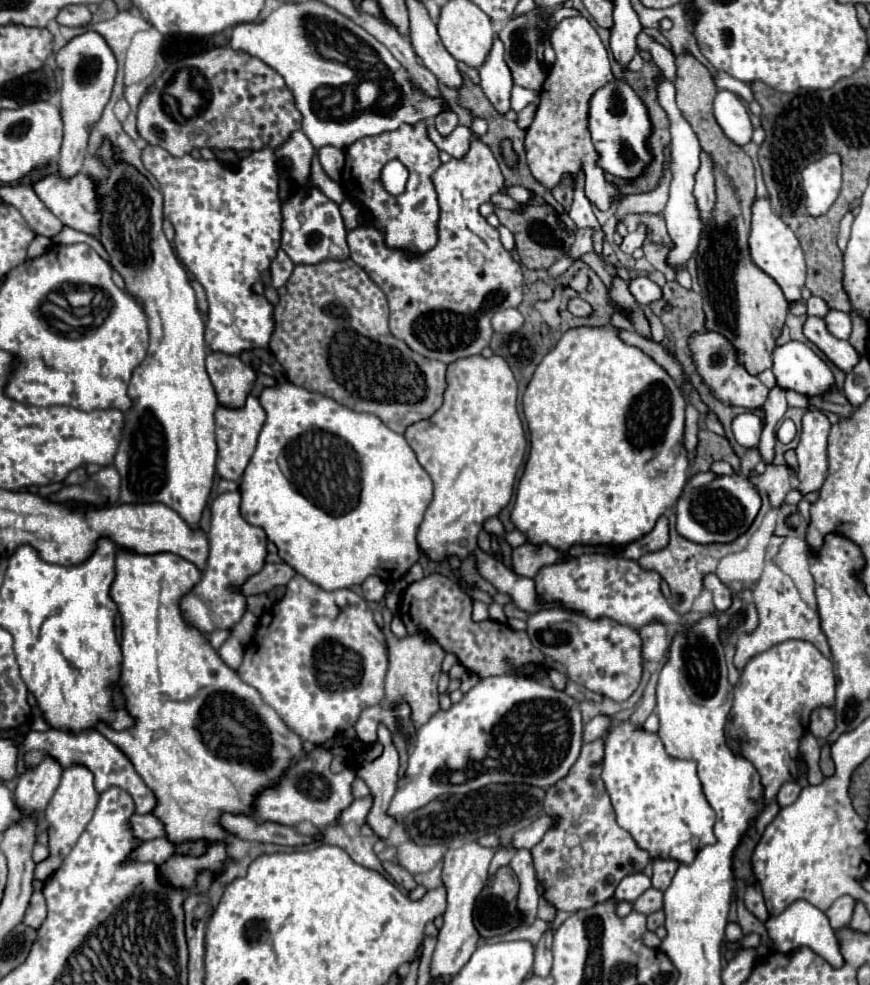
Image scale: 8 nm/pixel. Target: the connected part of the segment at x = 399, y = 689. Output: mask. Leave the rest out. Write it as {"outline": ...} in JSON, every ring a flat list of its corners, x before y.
{"outline":[[424,631,414,635,406,635,398,639,396,635,385,635,388,645,389,666,386,673,386,697,384,701,398,701,398,697,406,697,410,707,414,709,414,725,416,729,424,725,438,709,438,677,442,671,442,661,446,651,436,643,428,641]]}

